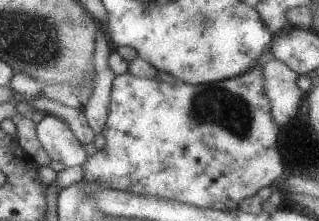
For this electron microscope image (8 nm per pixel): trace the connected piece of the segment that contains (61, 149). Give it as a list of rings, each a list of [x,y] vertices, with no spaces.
[[[50,114],[35,124],[36,138],[50,160],[58,160],[65,167],[81,167],[88,155],[82,142],[76,140],[66,122]]]

